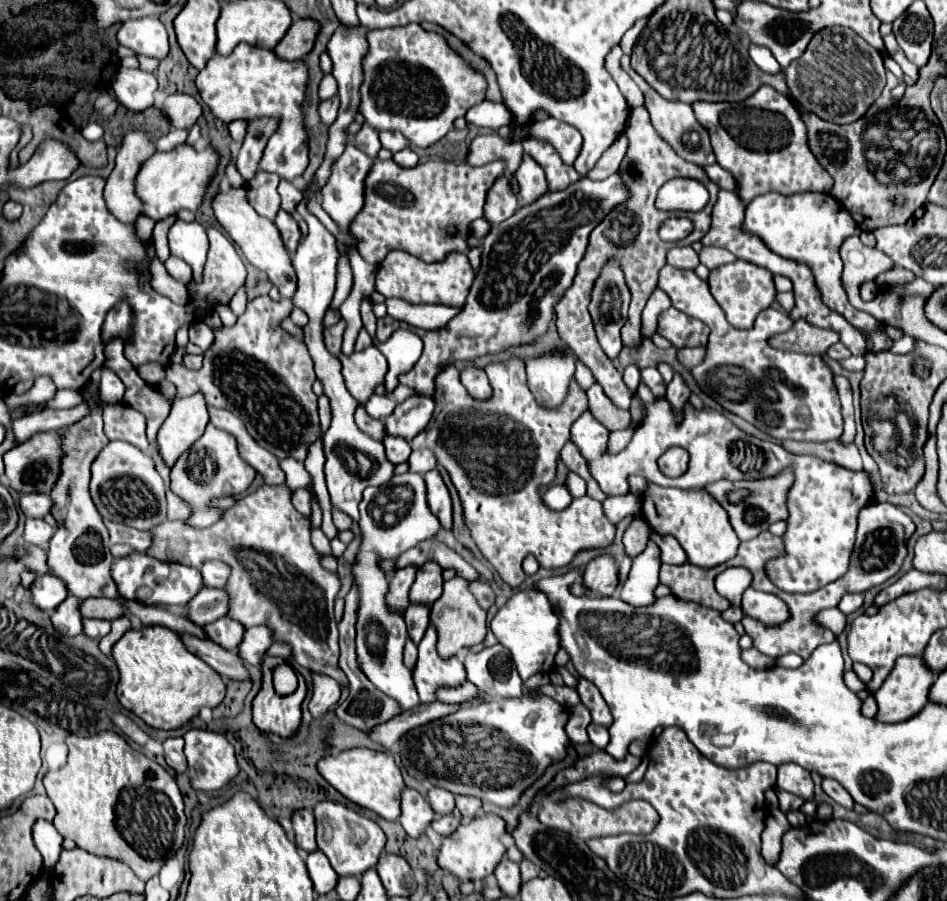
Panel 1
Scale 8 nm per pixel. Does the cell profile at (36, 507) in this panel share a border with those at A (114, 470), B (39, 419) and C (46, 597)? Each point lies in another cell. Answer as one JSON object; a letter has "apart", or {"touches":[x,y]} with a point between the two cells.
{"A":"apart","B":"apart","C":"apart"}

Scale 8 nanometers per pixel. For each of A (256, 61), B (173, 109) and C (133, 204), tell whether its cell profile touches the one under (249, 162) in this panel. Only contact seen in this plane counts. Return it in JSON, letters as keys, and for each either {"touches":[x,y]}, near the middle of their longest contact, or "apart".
{"A":{"touches":[269,136]},"B":"apart","C":"apart"}

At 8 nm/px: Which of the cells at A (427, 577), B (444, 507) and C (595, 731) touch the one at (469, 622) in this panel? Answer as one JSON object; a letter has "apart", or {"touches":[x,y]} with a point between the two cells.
{"A":{"touches":[440,595]},"B":"apart","C":"apart"}

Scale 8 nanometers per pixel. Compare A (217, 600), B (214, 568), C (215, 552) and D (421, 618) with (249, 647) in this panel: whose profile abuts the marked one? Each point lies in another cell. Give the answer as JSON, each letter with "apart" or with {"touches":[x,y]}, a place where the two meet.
{"A":"apart","B":"apart","C":{"touches":[264,626]},"D":"apart"}

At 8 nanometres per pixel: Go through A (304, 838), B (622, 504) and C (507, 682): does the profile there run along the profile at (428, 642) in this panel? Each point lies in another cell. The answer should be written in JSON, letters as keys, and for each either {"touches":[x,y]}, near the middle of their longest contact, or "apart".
{"A":"apart","B":"apart","C":{"touches":[464,668]}}

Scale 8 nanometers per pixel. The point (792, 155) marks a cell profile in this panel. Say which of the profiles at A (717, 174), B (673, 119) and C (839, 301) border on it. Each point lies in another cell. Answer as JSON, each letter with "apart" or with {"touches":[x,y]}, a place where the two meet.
{"A":{"touches":[731,173]},"B":{"touches":[707,132]},"C":{"touches":[786,194]}}

